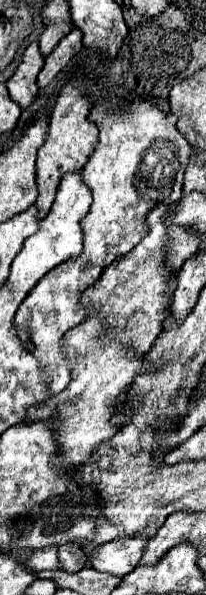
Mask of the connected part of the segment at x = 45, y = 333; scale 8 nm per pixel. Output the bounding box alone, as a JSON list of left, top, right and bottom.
[16,99,190,393]

